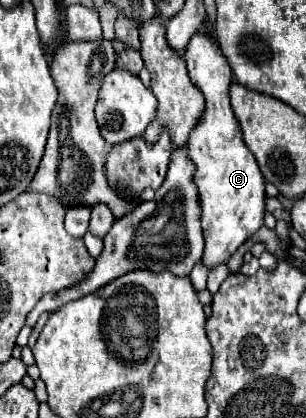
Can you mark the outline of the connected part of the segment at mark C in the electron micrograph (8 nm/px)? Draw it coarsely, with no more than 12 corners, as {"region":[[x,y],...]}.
{"region":[[207,28],[187,44],[205,98],[187,152],[213,270],[263,226],[265,180]]}

